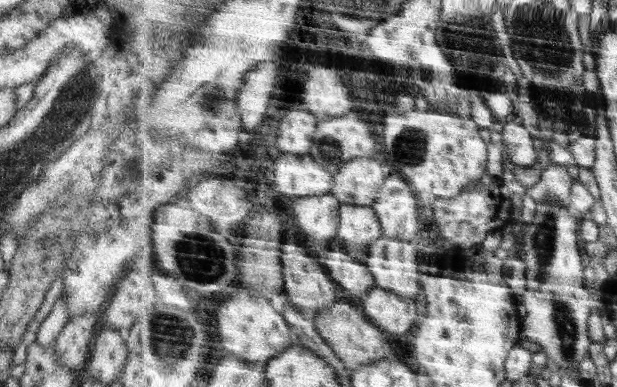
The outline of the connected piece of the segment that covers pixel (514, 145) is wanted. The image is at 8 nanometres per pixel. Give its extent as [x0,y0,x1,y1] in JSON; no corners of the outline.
[502,118,539,167]

